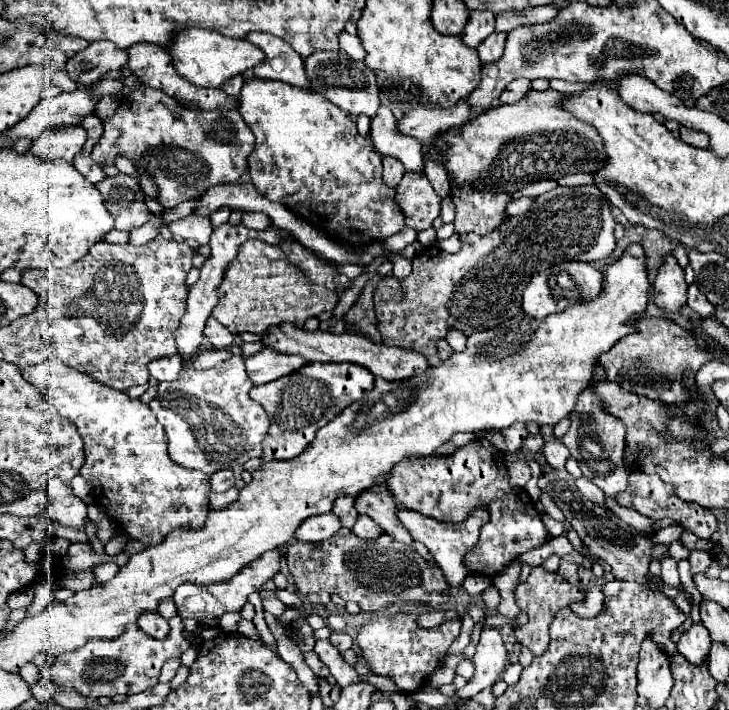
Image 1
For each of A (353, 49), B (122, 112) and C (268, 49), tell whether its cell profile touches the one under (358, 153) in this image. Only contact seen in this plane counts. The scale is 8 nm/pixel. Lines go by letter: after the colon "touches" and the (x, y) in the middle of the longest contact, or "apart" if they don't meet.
A: apart
B: touches (250, 131)
C: touches (285, 82)

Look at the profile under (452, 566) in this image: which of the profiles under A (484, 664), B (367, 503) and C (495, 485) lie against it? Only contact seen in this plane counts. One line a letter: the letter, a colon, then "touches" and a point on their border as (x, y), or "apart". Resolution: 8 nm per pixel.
A: apart
B: touches (402, 524)
C: touches (455, 522)

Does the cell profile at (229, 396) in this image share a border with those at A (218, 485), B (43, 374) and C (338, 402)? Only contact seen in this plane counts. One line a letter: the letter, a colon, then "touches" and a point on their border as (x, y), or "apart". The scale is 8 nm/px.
A: touches (219, 470)
B: touches (167, 449)
C: touches (267, 416)

